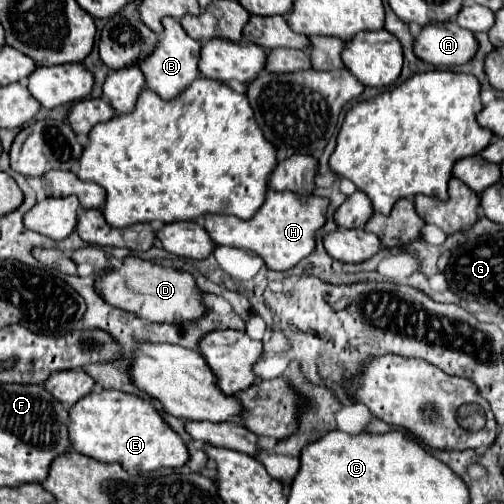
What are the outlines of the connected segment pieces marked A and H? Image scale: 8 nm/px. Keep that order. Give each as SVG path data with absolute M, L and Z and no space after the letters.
M455 20L437 26L425 26L417 36L417 56L437 68L461 66L473 60L479 42L473 32L461 28Z
M267 190L265 204L253 218L241 220L229 214L207 214L205 230L209 232L215 244L255 252L263 258L269 270L283 272L293 268L301 258L307 258L315 250L315 234L327 222L327 208L329 198Z

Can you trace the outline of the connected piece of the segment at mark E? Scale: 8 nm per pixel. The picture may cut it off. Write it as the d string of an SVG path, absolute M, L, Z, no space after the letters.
M99 390L83 396L69 410L67 430L73 450L99 462L117 462L135 476L157 468L183 466L189 458L179 434L163 422L149 400L119 390Z

